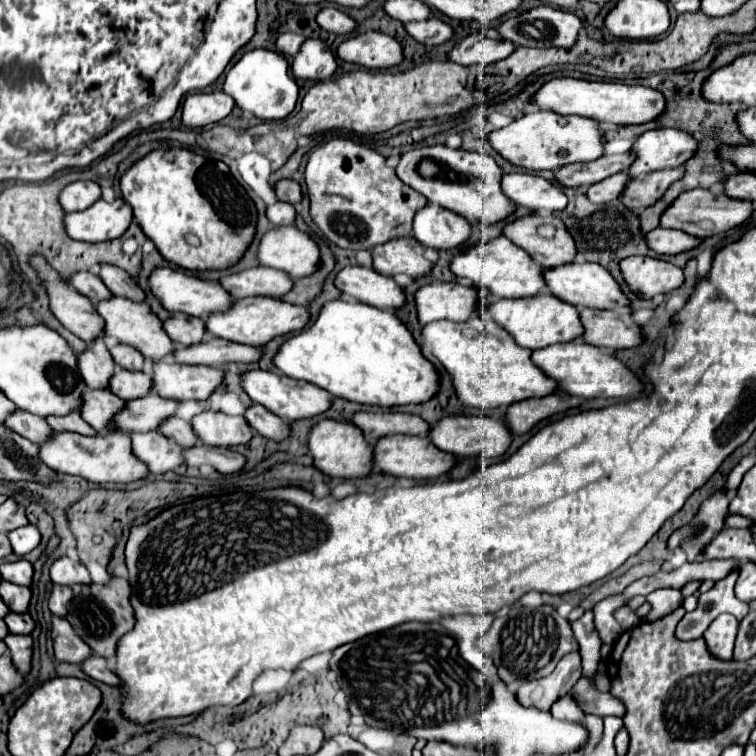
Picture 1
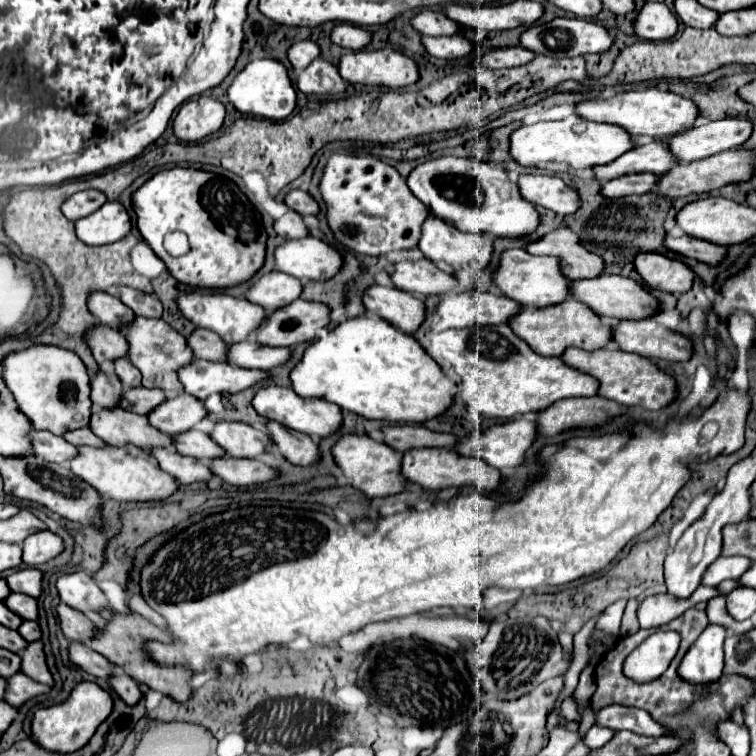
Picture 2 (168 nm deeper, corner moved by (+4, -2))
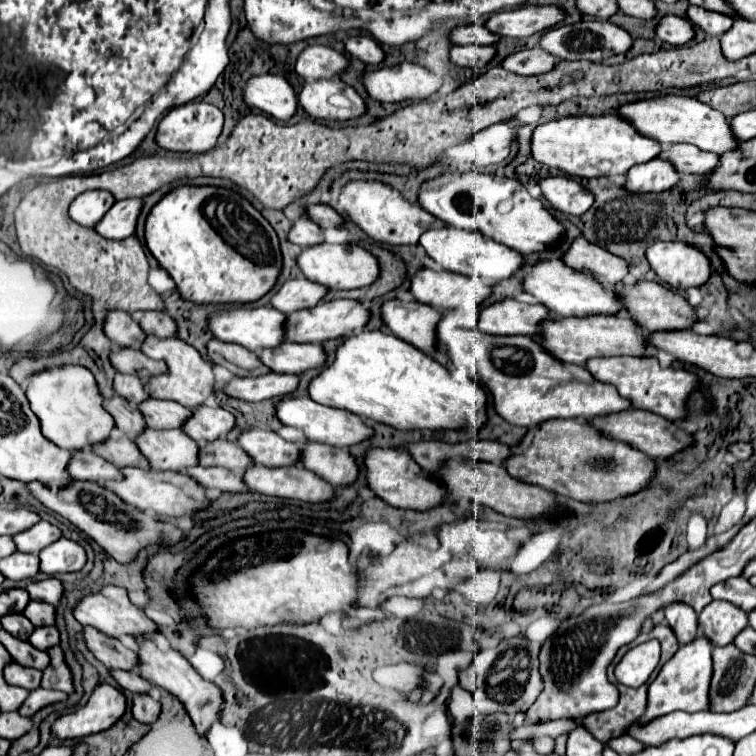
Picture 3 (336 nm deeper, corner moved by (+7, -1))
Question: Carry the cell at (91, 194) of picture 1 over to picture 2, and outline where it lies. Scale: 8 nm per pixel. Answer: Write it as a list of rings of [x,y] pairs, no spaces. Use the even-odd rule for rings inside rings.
[[[86,189],[80,193],[74,193],[72,197],[68,197],[62,205],[62,213],[70,219],[70,221],[78,221],[82,217],[88,217],[90,213],[94,213],[96,209],[100,209],[106,203],[106,195],[102,191],[96,189]]]

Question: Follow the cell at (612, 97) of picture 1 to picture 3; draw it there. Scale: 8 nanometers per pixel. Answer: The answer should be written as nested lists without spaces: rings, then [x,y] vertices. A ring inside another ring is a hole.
[[[665,94],[665,96],[643,98],[643,100],[621,104],[615,110],[615,114],[623,116],[629,124],[633,124],[639,134],[643,134],[645,138],[653,138],[663,146],[669,146],[675,142],[685,142],[685,144],[693,144],[701,150],[715,152],[715,154],[723,154],[723,152],[737,148],[737,140],[733,138],[733,134],[729,130],[727,118],[721,112],[713,110],[711,106],[699,102],[697,98],[691,98],[691,96]]]

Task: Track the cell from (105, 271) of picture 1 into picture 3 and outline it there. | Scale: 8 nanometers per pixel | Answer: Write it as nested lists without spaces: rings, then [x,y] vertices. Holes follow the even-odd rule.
[[[143,310],[143,312],[137,312],[133,314],[133,318],[141,324],[141,328],[145,330],[145,334],[155,334],[155,336],[175,336],[177,332],[177,326],[175,322],[161,310]]]

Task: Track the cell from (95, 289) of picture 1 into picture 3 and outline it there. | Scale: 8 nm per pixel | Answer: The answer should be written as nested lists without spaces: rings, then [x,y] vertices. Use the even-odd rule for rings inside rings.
[[[109,310],[103,322],[103,332],[105,336],[117,344],[117,346],[133,346],[139,348],[141,342],[145,340],[145,332],[141,330],[139,322],[131,318],[129,312],[123,310]]]

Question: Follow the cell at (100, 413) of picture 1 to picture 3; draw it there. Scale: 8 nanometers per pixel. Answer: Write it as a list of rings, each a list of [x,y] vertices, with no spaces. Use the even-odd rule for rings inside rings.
[[[145,428],[133,438],[141,454],[155,470],[185,470],[197,464],[197,444],[181,428],[153,430]]]

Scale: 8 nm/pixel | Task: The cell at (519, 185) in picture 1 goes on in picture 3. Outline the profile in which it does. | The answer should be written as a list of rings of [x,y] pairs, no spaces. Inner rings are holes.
[[[547,176],[539,180],[541,192],[547,202],[561,214],[579,216],[593,204],[593,194],[585,190],[577,180],[565,176]]]

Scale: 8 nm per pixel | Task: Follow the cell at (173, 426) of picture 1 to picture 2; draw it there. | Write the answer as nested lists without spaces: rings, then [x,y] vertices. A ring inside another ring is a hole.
[[[190,429],[186,433],[176,435],[174,437],[174,449],[180,455],[188,455],[188,457],[196,457],[196,459],[208,459],[208,461],[220,459],[226,455],[220,449],[220,445],[208,433],[202,433],[196,429]]]

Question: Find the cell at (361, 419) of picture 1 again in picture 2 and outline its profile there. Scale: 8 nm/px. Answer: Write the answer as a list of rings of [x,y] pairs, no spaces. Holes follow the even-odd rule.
[[[390,425],[384,429],[386,443],[400,451],[412,451],[412,449],[424,449],[424,447],[446,447],[452,449],[458,443],[458,437],[448,433],[434,433],[428,431],[424,425]]]

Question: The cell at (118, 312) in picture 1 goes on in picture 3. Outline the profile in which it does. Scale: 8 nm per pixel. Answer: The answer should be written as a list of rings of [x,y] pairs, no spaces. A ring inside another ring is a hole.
[[[149,334],[145,338],[145,342],[141,344],[141,352],[145,356],[153,358],[153,360],[165,360],[165,364],[167,364],[167,372],[165,374],[149,376],[147,382],[145,382],[147,394],[151,398],[175,400],[175,402],[179,402],[185,408],[197,408],[213,392],[215,378],[213,378],[211,362],[203,360],[201,354],[197,350],[193,350],[193,346],[189,346],[187,342],[181,342],[181,338],[177,338],[177,336],[173,336],[173,338],[157,338],[157,336]]]

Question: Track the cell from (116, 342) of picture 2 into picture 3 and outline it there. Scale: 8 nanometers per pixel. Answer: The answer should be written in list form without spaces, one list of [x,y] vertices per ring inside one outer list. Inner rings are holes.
[[[113,348],[109,354],[111,364],[125,374],[137,374],[141,380],[149,378],[151,374],[161,374],[165,370],[165,362],[153,362],[137,348]]]

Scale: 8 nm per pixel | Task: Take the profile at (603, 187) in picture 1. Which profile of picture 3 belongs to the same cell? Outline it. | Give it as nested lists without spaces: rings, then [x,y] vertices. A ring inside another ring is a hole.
[[[661,158],[645,162],[645,166],[633,166],[625,178],[623,188],[629,192],[663,192],[677,184],[677,172]]]

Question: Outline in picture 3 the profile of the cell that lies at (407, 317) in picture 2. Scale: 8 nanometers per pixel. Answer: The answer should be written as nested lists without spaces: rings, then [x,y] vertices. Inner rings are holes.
[[[393,298],[381,304],[381,318],[397,338],[413,344],[425,354],[433,354],[435,328],[441,320],[441,312],[433,306]]]

